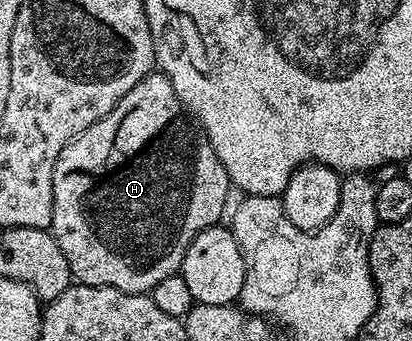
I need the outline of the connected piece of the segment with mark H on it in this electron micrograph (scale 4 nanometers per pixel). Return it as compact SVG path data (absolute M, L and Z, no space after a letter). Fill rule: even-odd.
M159 72L148 74L138 84L134 84L134 88L130 88L130 92L126 92L126 96L118 100L118 104L109 114L102 116L102 120L90 124L86 132L82 132L72 139L66 148L62 148L54 164L52 179L54 180L54 204L50 232L56 237L58 248L62 248L62 256L66 256L70 264L73 279L86 286L118 288L127 294L148 294L154 288L154 284L166 280L166 276L177 274L186 256L186 248L190 248L194 236L220 222L222 203L226 201L226 192L230 185L226 168L222 168L222 160L218 160L206 132L184 109L168 77Z

